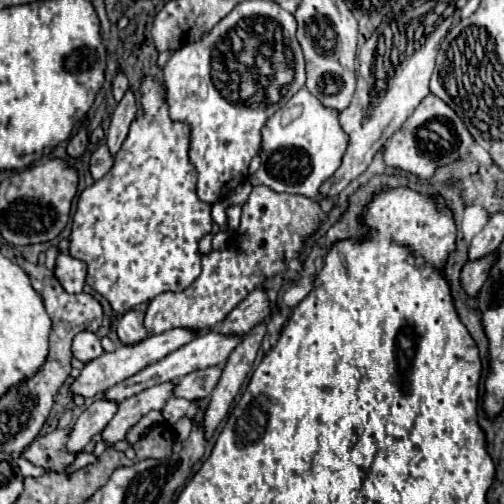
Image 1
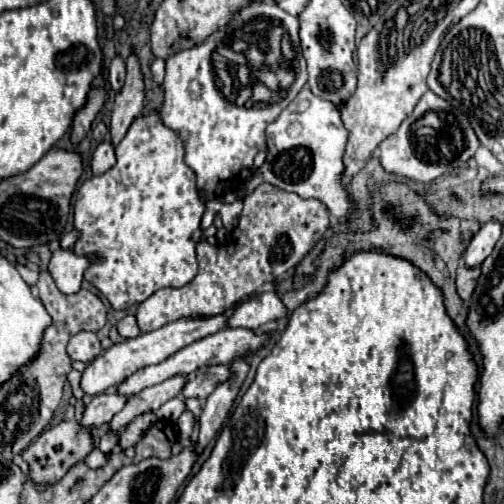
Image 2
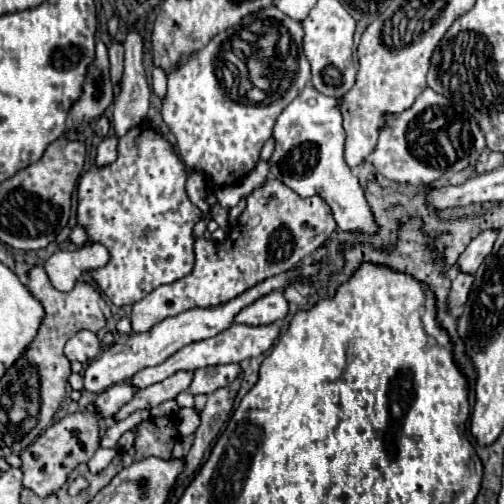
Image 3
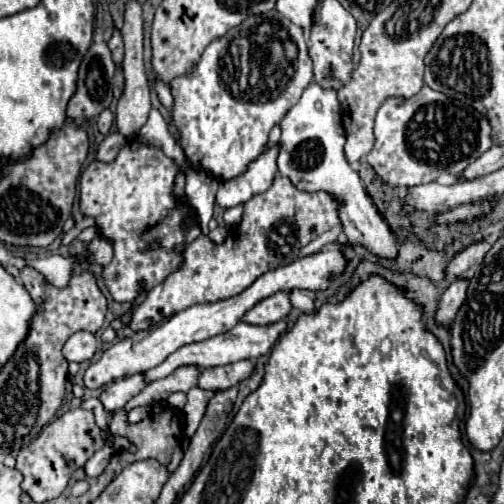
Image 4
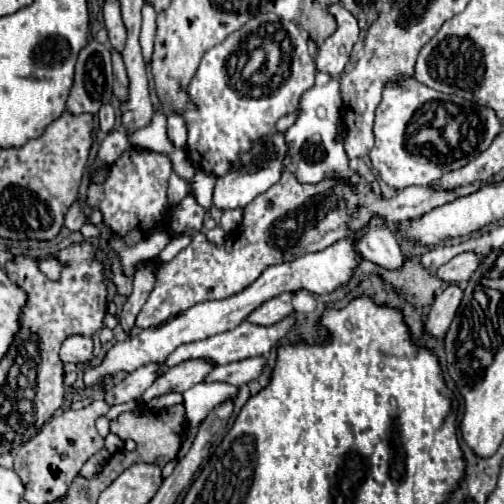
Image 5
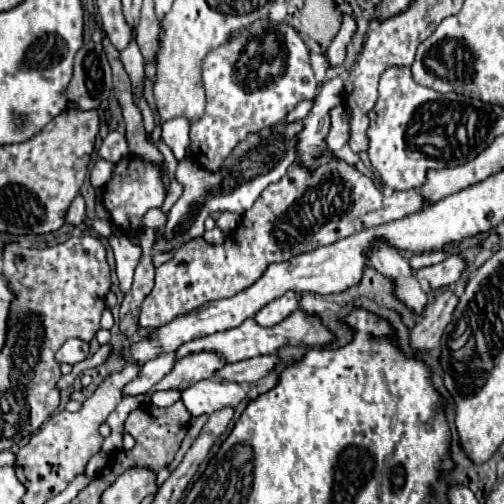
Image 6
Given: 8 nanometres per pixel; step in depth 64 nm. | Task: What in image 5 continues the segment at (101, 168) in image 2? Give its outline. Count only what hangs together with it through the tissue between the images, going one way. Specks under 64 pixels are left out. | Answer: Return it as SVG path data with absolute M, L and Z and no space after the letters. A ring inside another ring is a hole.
M112 130L112 132L104 138L104 142L100 144L98 158L100 158L104 164L112 164L128 146L130 146L128 134L126 134L126 132Z

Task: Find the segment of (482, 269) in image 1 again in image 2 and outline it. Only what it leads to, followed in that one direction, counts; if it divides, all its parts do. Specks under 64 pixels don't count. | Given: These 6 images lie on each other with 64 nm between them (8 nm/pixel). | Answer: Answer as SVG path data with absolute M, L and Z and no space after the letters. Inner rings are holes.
M458 266L458 272L456 272L456 288L458 288L458 294L468 302L472 298L472 292L476 288L476 280L480 276L480 268L468 268L468 266Z

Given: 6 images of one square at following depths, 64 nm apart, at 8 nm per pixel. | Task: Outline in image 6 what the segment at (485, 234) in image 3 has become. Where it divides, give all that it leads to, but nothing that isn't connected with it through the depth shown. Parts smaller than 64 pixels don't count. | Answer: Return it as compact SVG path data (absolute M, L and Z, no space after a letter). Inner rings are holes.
M454 254L454 256L450 256L448 260L444 260L442 264L416 270L414 274L416 274L418 280L428 280L428 284L430 284L432 288L442 288L442 286L454 284L454 282L462 276L462 272L464 272L466 268L468 268L466 258Z

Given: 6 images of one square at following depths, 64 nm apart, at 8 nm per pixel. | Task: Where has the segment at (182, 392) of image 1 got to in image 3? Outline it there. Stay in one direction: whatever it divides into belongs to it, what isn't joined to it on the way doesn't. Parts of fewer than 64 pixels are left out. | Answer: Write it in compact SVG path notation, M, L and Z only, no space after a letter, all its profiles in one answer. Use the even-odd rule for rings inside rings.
M226 364L226 366L216 366L216 368L200 368L194 372L194 380L188 388L192 396L198 394L212 394L214 390L228 386L230 382L240 376L242 366L240 364Z

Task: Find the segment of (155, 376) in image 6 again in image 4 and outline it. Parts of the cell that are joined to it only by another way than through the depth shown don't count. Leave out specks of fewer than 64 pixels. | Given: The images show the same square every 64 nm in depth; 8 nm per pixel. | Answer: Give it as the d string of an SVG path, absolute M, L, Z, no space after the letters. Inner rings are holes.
M134 374L134 376L128 376L128 378L122 378L122 380L116 380L112 382L108 388L102 390L100 394L100 402L104 406L104 410L122 410L124 404L136 396L142 388L146 386L142 374Z

